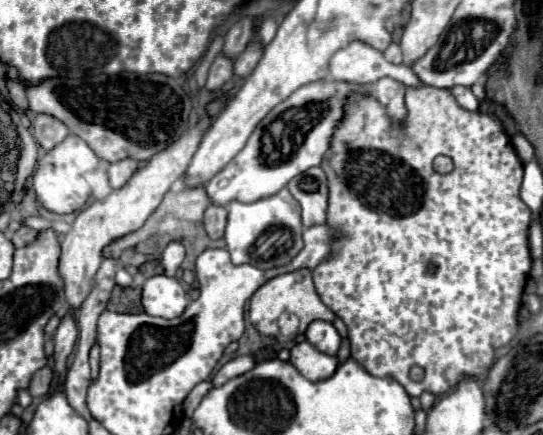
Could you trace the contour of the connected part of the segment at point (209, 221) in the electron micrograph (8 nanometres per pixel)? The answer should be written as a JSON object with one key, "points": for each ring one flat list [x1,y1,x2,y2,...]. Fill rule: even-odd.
{"points":[[209,206,205,210,205,216,203,216,203,226,205,226,205,232,209,234,209,238,213,240,219,240,223,236,223,230,225,230,225,222,227,222,227,210,223,206]]}

